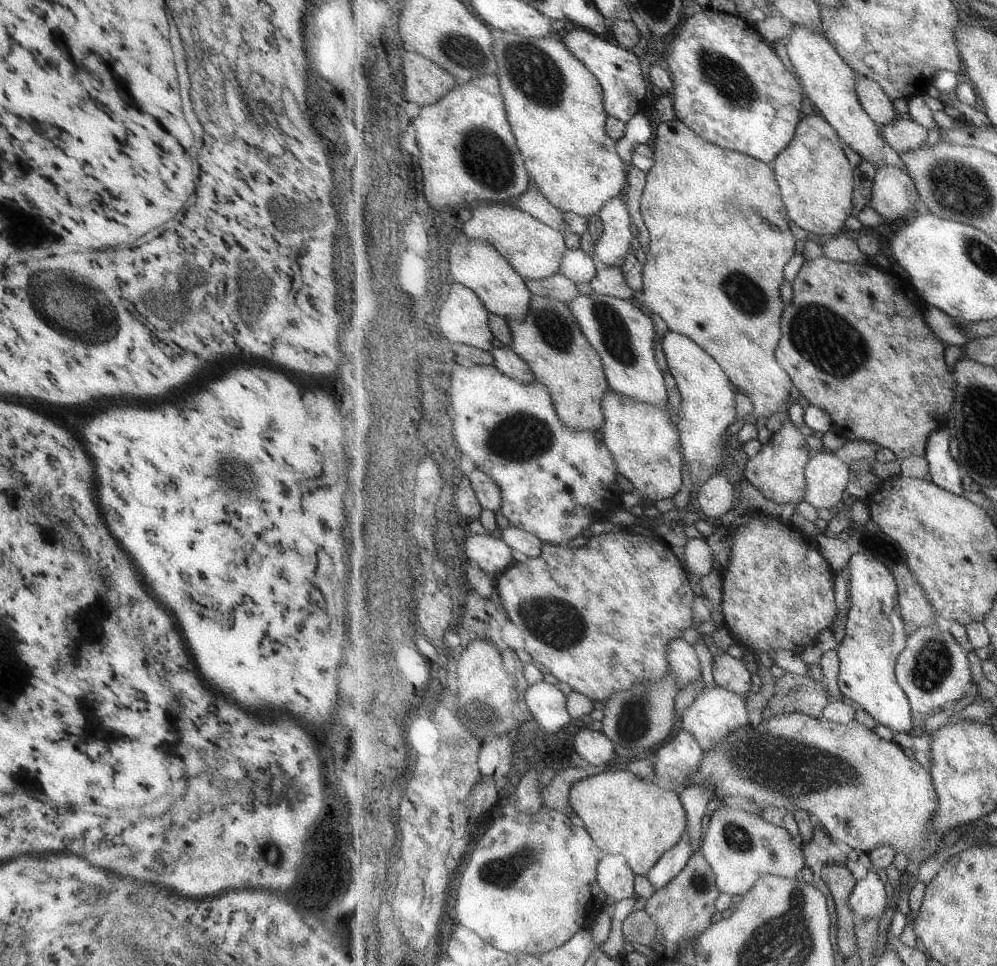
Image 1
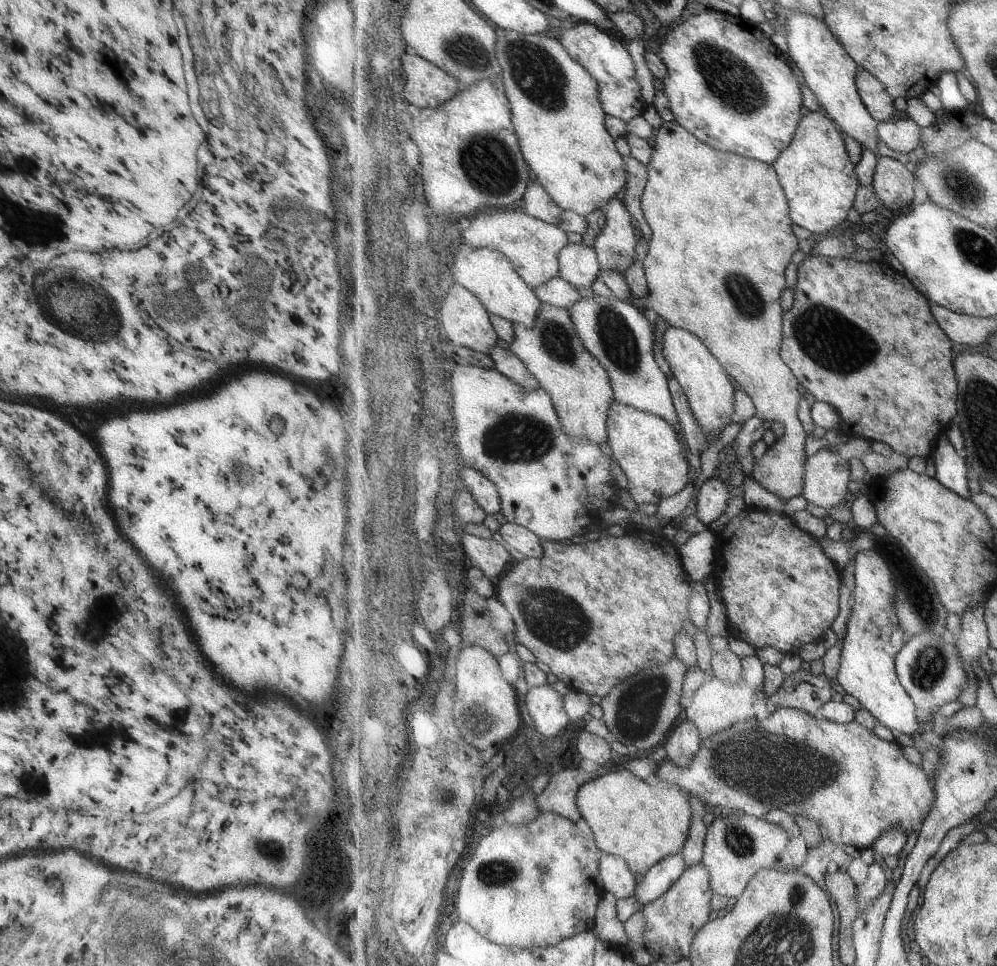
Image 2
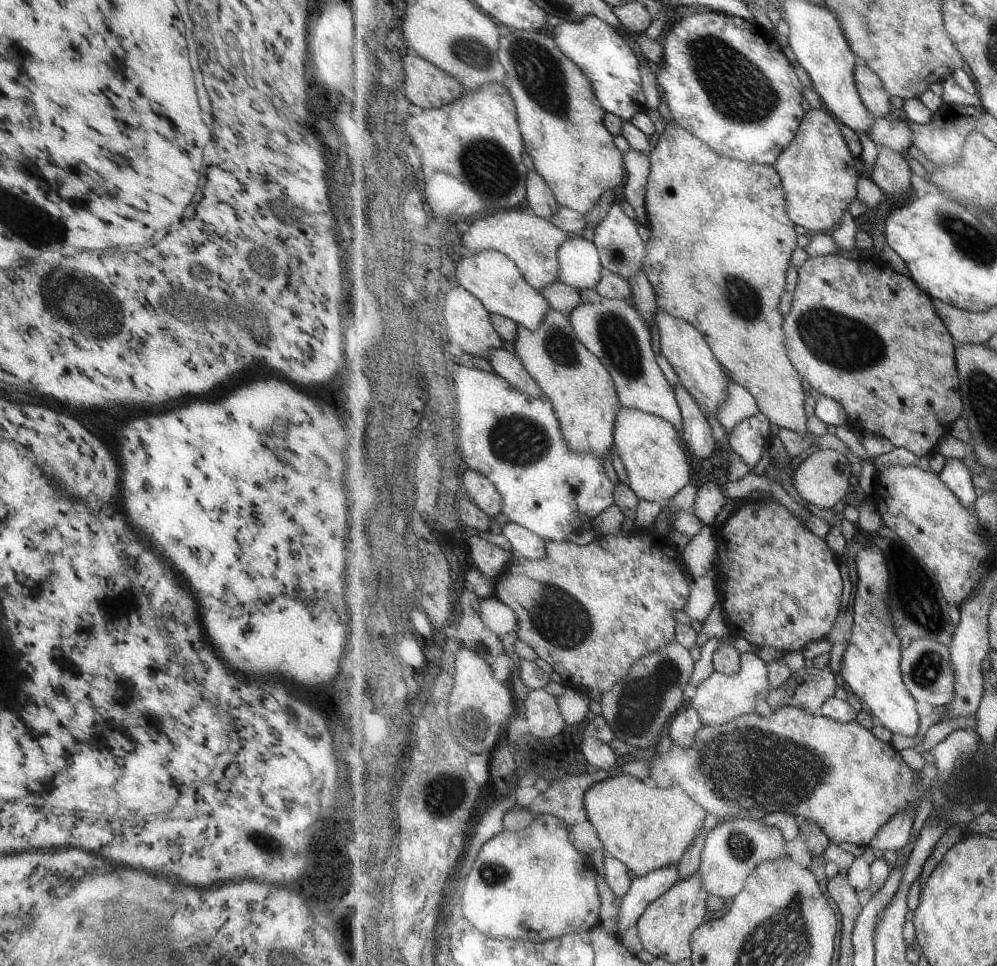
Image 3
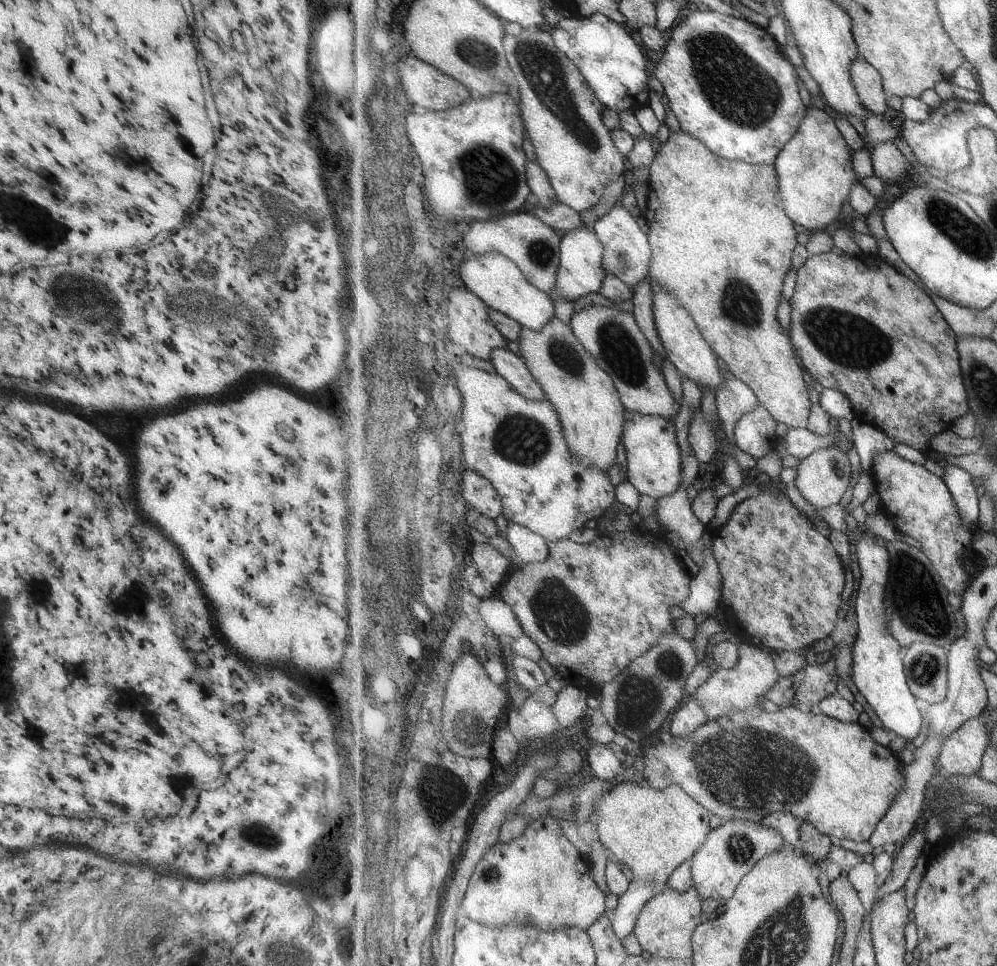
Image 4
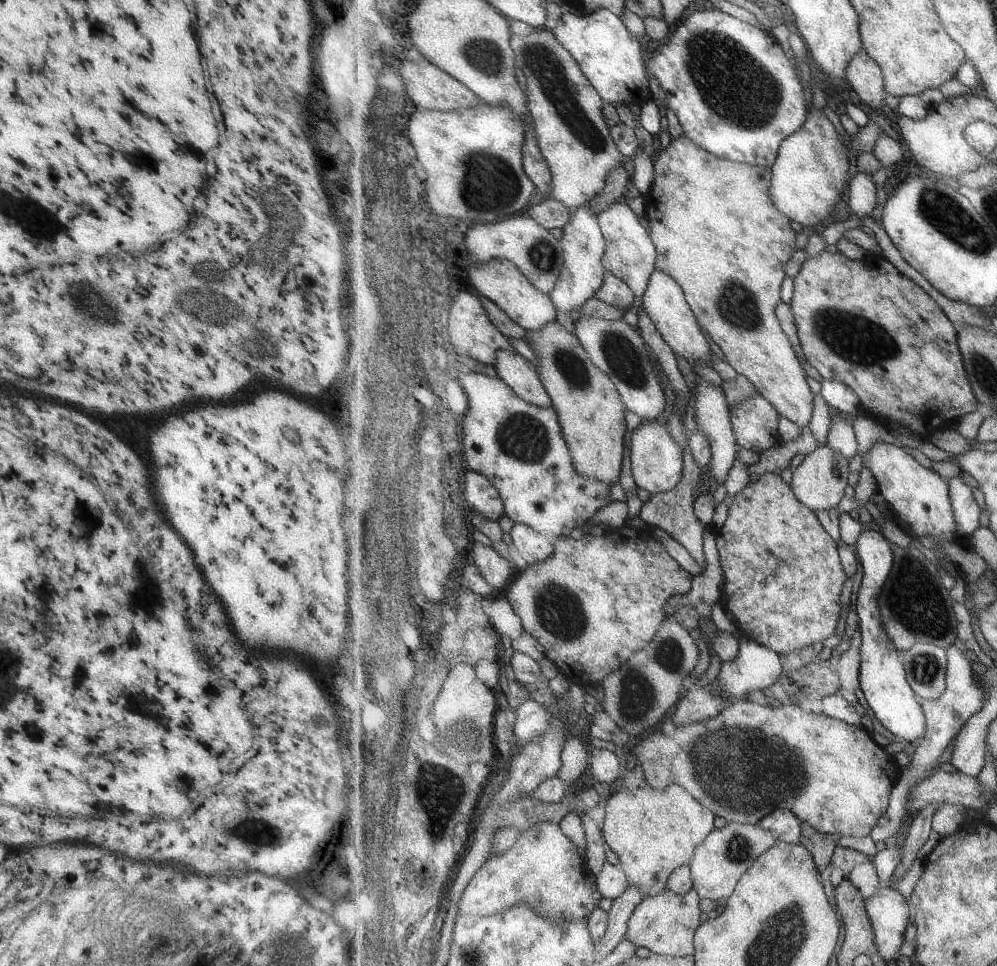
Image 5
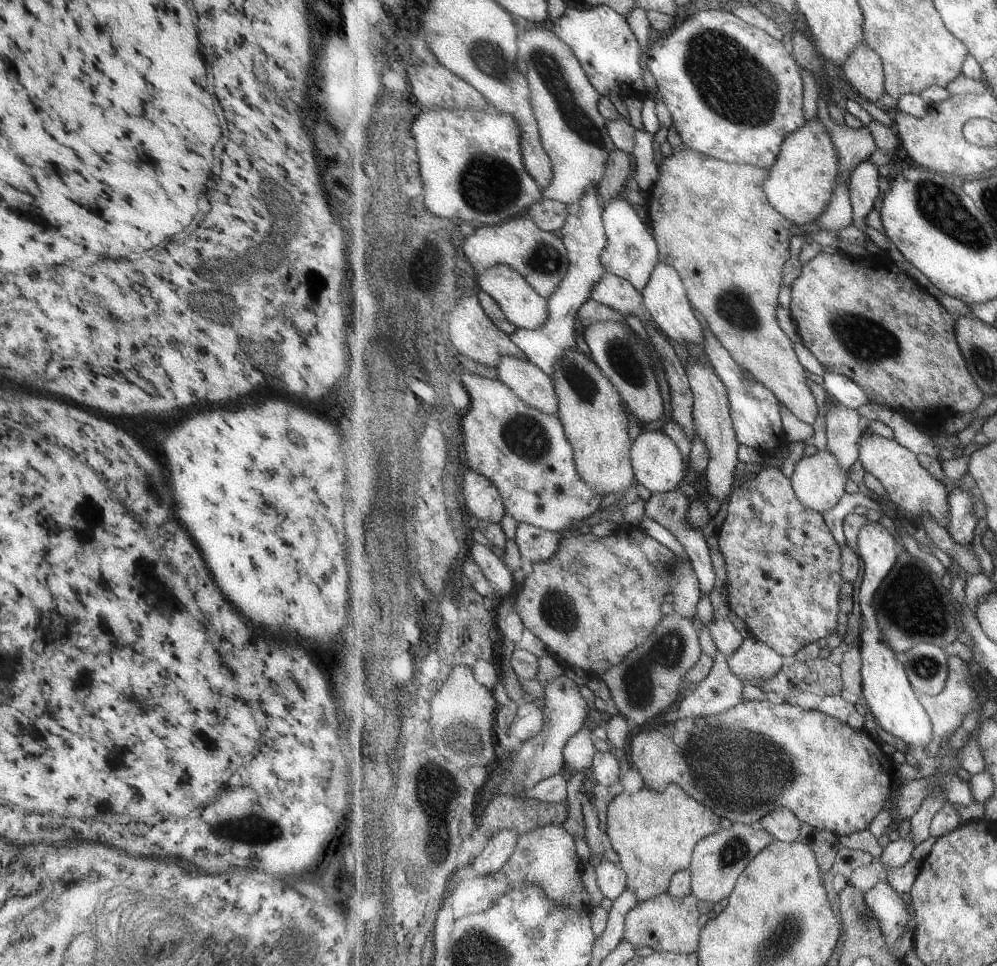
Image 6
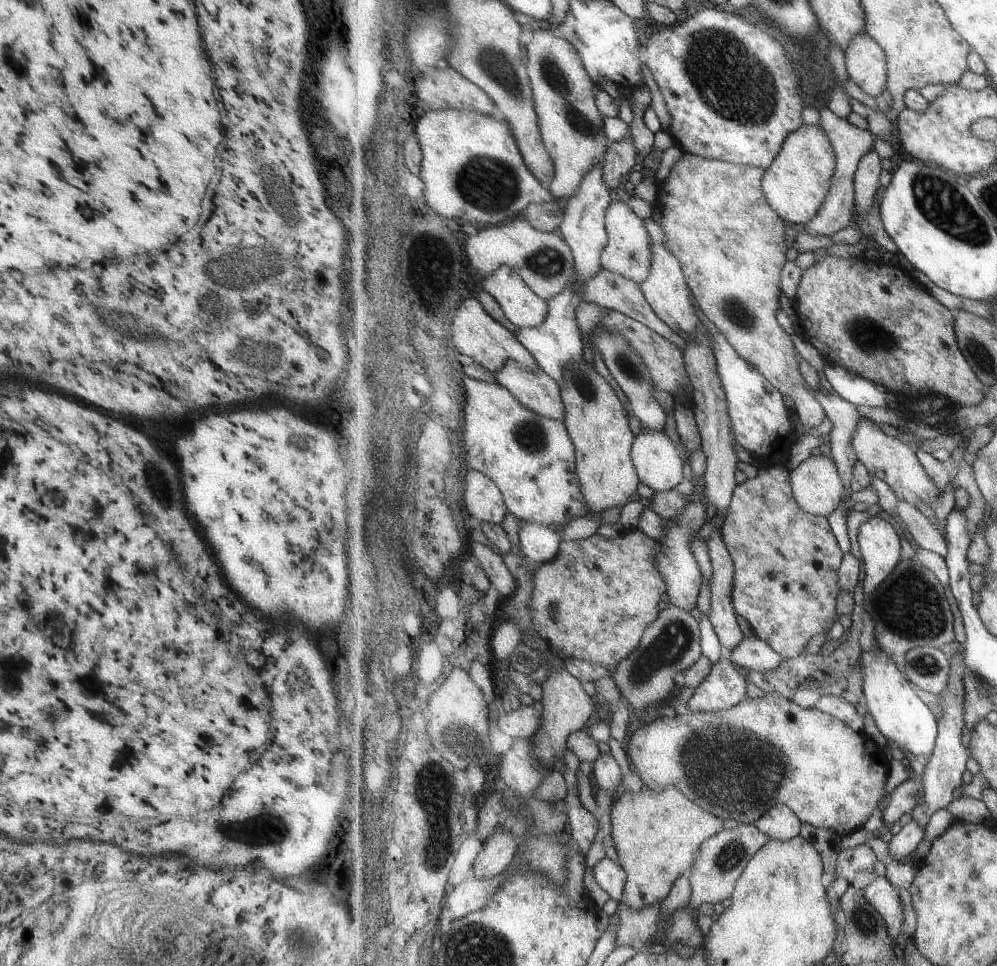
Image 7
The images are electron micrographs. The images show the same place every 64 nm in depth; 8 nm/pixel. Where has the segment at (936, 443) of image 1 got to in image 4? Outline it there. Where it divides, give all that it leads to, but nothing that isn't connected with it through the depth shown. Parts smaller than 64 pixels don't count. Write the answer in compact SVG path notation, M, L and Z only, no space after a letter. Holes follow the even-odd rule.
M947 465L943 476L949 490L952 490L962 522L969 529L976 531L979 529L981 514L980 496L977 496L977 488L971 477L973 477L972 474L955 465Z

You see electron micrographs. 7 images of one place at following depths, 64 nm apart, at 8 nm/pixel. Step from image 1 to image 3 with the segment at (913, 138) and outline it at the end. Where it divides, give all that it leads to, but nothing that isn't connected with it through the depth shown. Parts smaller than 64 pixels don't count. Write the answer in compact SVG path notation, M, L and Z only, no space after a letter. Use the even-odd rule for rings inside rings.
M874 116L870 137L878 145L892 148L895 152L902 153L913 146L913 130L909 121L889 121Z

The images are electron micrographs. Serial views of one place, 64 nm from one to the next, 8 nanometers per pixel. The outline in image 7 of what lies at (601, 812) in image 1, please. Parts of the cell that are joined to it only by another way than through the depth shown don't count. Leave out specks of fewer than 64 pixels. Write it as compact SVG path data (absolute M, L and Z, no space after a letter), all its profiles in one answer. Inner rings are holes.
M677 786L663 792L624 792L611 808L612 837L618 861L628 874L624 896L633 910L663 902L677 880L689 872L705 840L723 830L723 819L703 810Z

